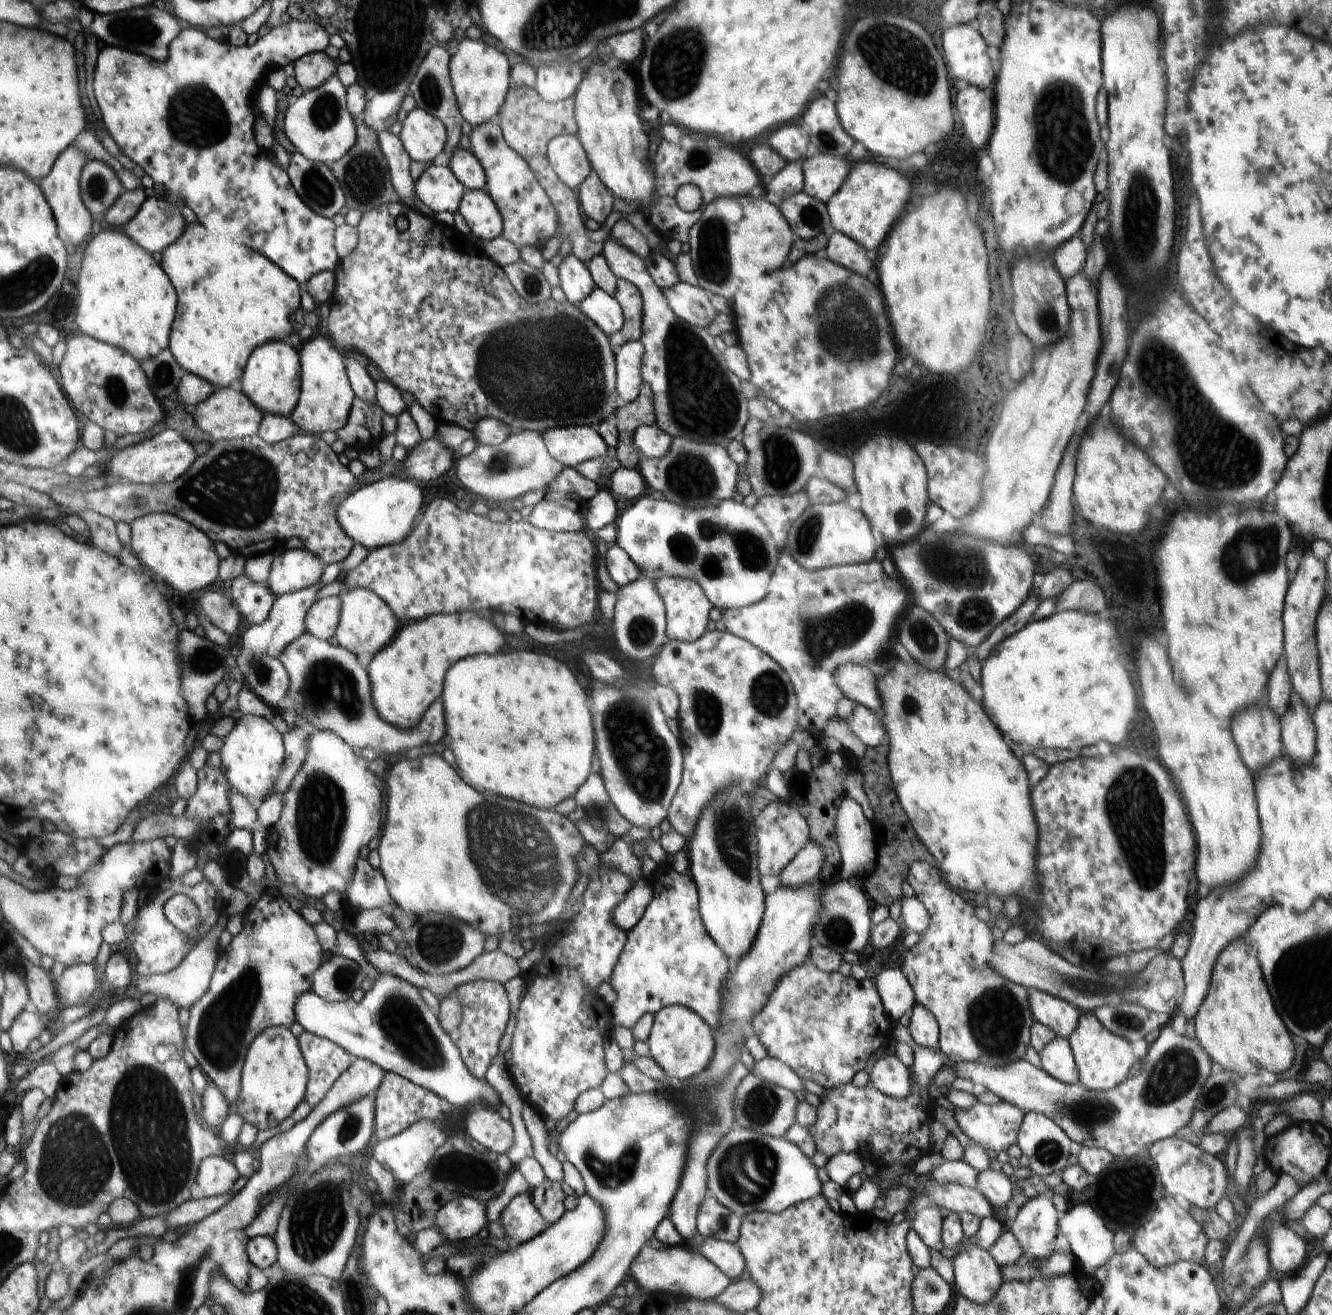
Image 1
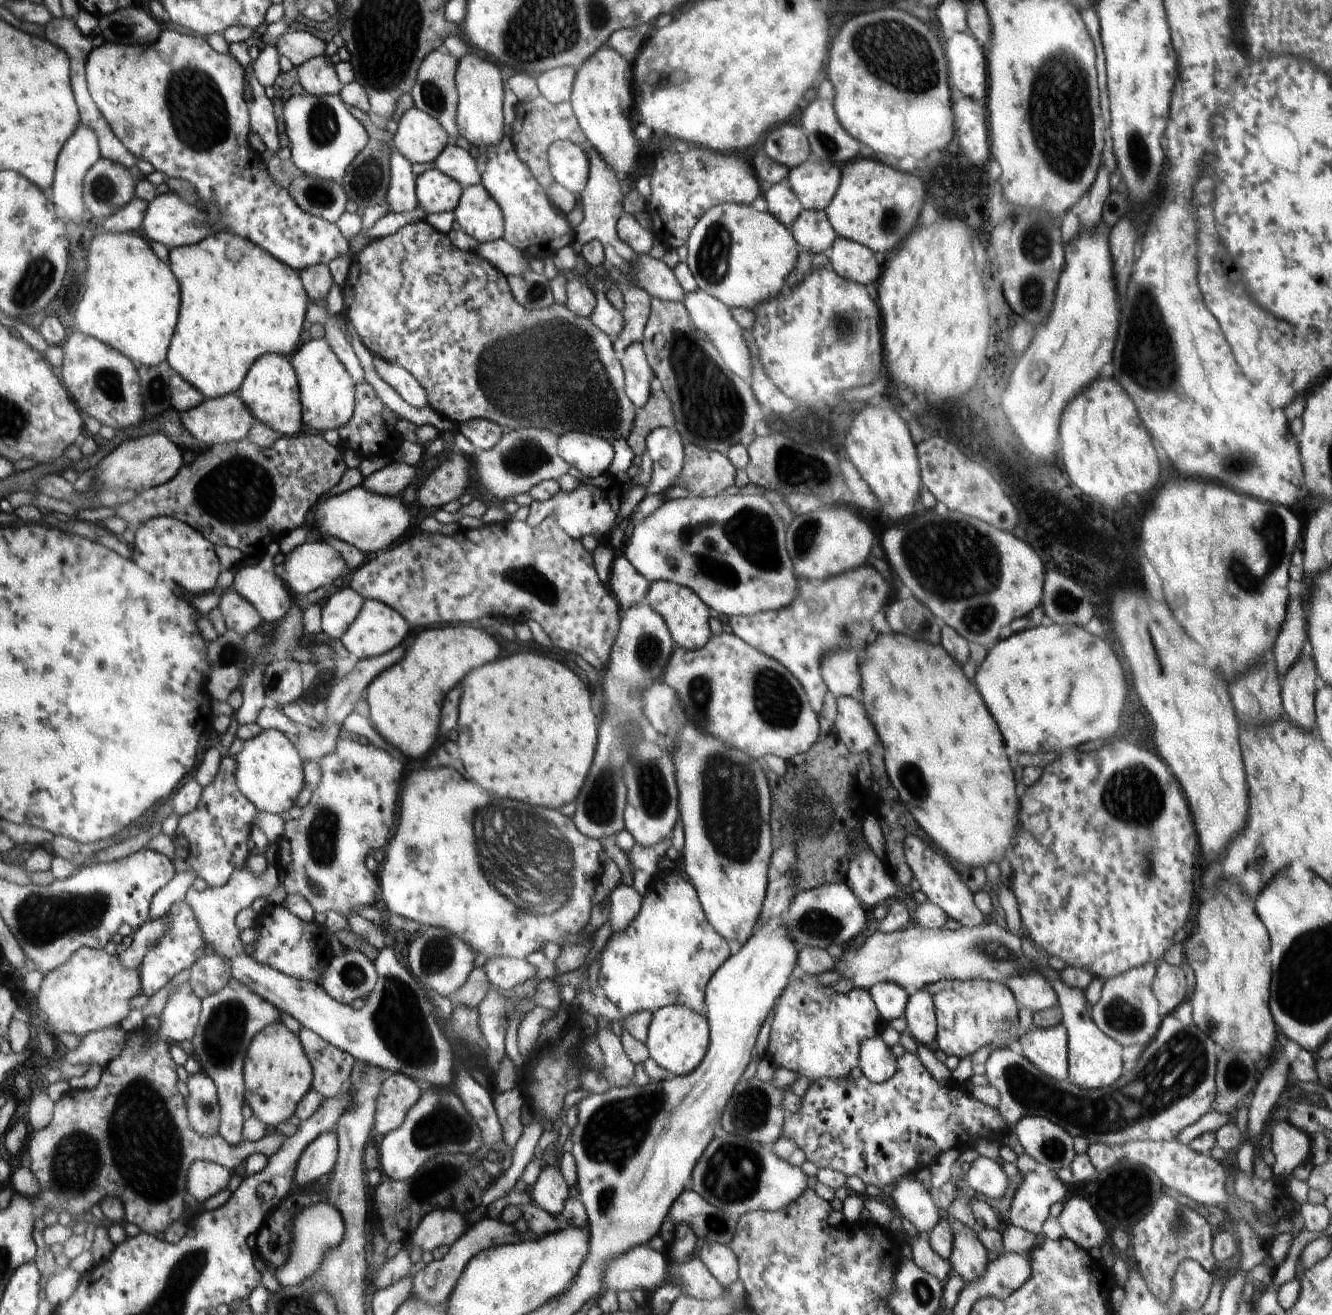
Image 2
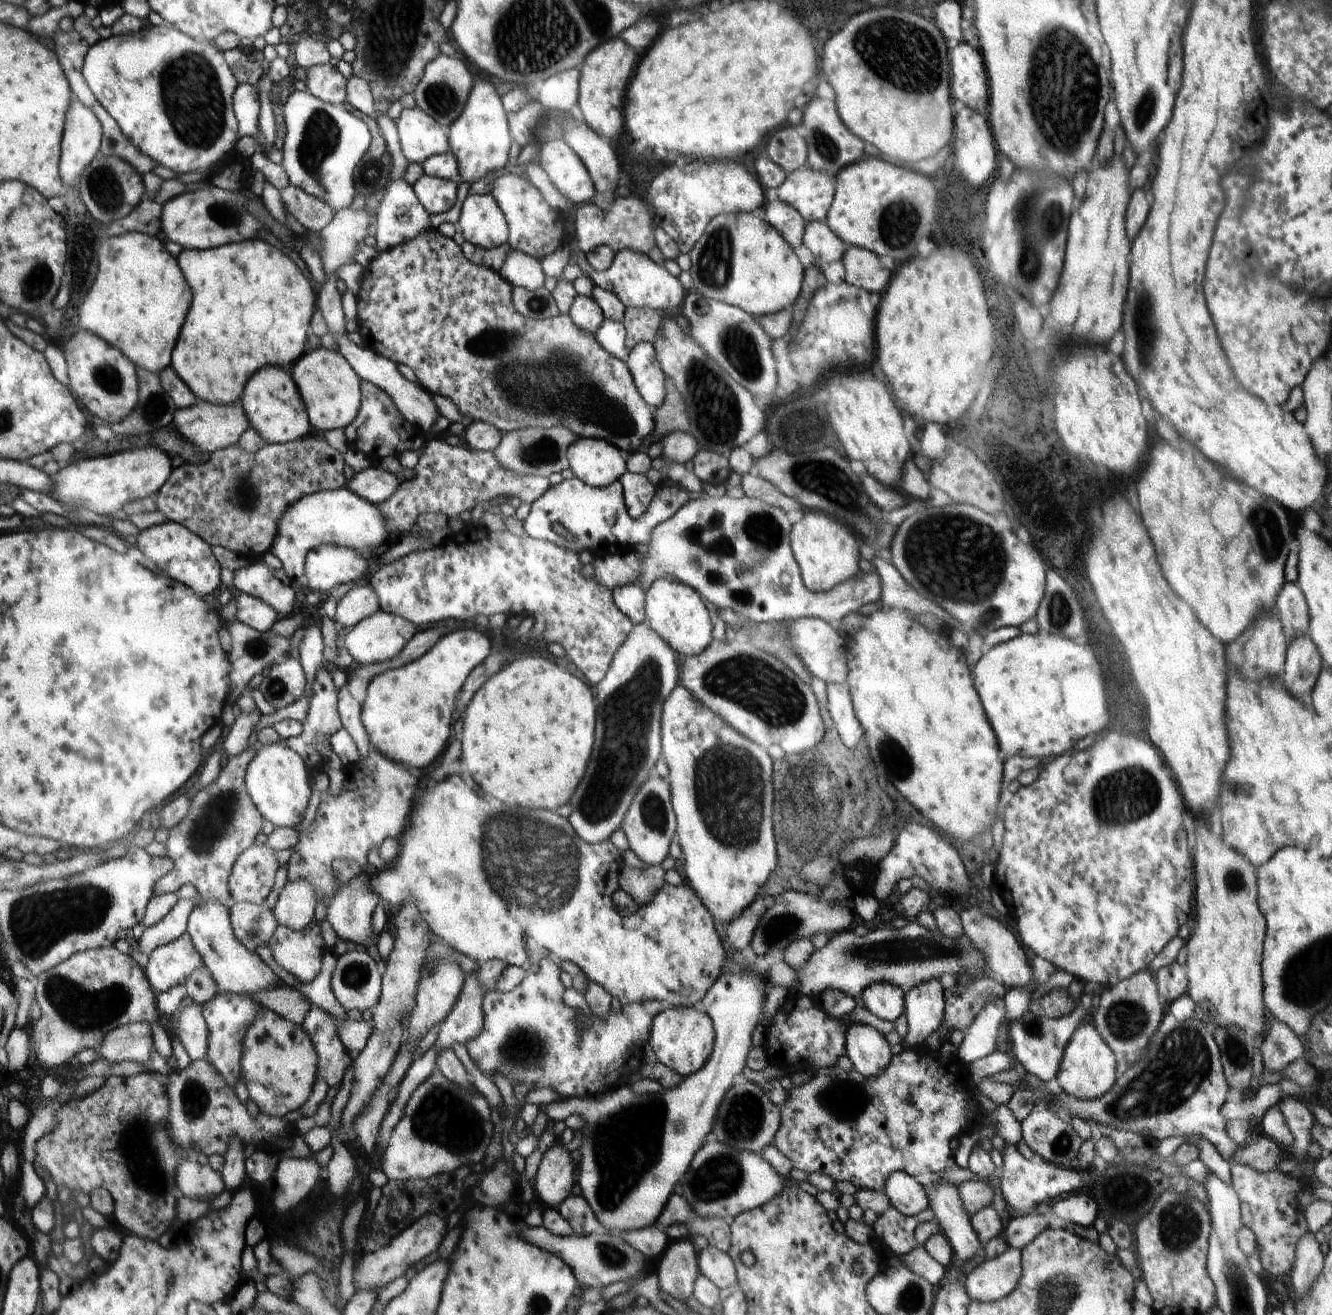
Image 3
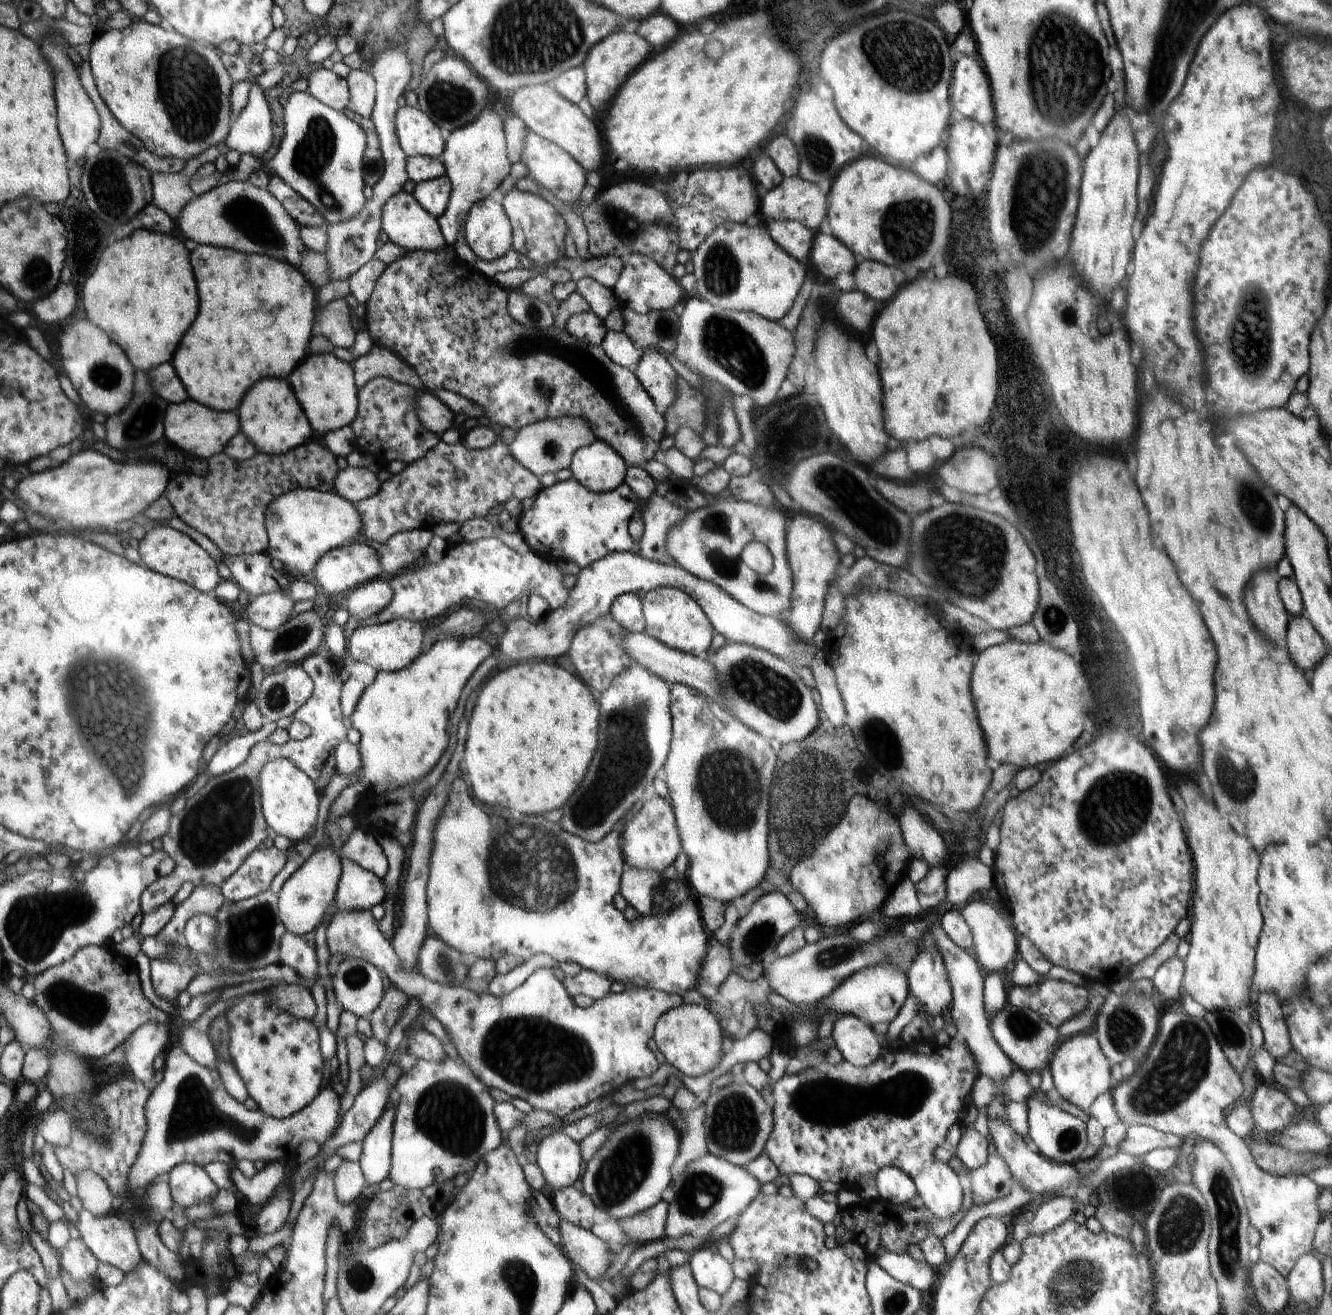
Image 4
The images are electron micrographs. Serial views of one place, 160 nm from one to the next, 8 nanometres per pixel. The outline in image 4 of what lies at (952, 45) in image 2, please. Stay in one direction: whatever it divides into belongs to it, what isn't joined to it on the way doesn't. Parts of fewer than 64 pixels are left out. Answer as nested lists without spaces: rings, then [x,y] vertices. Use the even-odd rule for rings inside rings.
[[[968,56],[956,60],[956,80],[952,80],[952,104],[964,116],[980,120],[980,124],[992,124],[994,108],[988,80],[982,68]]]

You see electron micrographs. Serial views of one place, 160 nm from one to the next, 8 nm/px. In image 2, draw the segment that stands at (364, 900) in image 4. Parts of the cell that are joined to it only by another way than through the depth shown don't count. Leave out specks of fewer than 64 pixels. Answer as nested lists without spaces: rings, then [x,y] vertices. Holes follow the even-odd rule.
[[[438,768],[438,770],[420,770],[412,772],[404,784],[404,800],[402,800],[402,812],[400,812],[400,828],[396,828],[396,836],[392,836],[392,842],[388,844],[385,851],[385,858],[379,866],[380,888],[383,889],[384,905],[387,912],[396,913],[404,918],[418,922],[420,927],[432,925],[444,927],[456,936],[464,939],[478,954],[488,954],[489,958],[494,957],[516,957],[526,959],[528,954],[536,950],[542,950],[546,942],[556,942],[562,948],[566,944],[583,944],[588,941],[584,937],[579,939],[578,934],[586,929],[590,920],[590,908],[592,908],[592,896],[596,890],[596,882],[601,880],[606,870],[609,857],[604,853],[602,844],[598,839],[584,836],[577,828],[575,821],[562,816],[558,810],[550,808],[538,808],[530,804],[522,804],[516,800],[490,800],[484,790],[480,790],[476,784],[468,782],[450,768]],[[673,869],[670,874],[659,874],[647,888],[640,913],[622,932],[614,933],[607,940],[599,963],[598,984],[624,1018],[640,1011],[654,1013],[668,1005],[682,1005],[704,1014],[707,984],[731,956],[728,942],[707,919],[695,885],[684,880],[679,872]]]

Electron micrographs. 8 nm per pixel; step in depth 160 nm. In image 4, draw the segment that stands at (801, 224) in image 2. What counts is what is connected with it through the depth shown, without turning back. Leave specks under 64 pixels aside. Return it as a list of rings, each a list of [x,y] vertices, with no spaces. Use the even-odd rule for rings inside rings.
[[[823,229],[814,233],[813,247],[809,256],[814,268],[820,274],[833,279],[838,272],[852,273],[854,270],[854,254],[844,246],[831,232]]]

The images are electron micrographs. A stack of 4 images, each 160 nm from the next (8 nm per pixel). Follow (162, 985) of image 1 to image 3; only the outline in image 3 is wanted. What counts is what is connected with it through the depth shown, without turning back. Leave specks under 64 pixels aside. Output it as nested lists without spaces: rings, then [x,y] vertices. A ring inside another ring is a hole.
[[[194,1002],[181,1004],[172,1016],[167,1017],[166,1024],[175,1032],[192,1060],[206,1060],[209,1034],[201,1005]]]

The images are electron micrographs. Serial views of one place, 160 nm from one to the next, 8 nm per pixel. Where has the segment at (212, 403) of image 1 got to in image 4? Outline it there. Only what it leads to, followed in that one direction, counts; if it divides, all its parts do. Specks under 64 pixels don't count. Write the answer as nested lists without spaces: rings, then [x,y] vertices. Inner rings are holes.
[[[190,398],[181,403],[170,403],[163,416],[164,439],[168,448],[176,446],[179,450],[207,460],[221,453],[240,430],[237,412],[217,411]]]

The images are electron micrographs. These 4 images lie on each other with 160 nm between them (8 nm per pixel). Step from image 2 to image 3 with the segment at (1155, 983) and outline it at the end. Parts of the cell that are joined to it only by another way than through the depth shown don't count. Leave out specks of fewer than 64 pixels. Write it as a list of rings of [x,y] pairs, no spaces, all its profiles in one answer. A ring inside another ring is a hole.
[[[1177,961],[1159,968],[1155,973],[1155,983],[1159,996],[1165,1005],[1187,994],[1189,987],[1187,965],[1180,965]]]

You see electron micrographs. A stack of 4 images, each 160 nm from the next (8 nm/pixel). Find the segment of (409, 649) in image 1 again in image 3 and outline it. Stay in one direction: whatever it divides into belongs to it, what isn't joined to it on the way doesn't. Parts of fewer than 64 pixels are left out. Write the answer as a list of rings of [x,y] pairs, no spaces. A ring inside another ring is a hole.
[[[459,628],[450,635],[444,635],[426,654],[412,663],[401,667],[387,669],[370,680],[364,702],[361,704],[360,720],[366,731],[370,749],[379,752],[384,758],[406,768],[426,768],[432,764],[446,748],[450,730],[452,730],[452,714],[458,694],[464,686],[464,680],[476,667],[481,666],[490,655],[488,638]]]

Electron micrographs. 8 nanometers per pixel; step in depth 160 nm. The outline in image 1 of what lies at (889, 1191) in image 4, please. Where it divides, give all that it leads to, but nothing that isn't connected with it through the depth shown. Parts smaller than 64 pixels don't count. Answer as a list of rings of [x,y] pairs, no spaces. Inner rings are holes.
[[[936,1205],[923,1206],[914,1212],[912,1228],[929,1249],[941,1245],[941,1230],[945,1213]]]

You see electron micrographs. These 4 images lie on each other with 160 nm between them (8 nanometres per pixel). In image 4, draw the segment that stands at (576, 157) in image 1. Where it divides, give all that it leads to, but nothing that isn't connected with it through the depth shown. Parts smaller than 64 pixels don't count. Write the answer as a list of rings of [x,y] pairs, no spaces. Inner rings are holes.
[[[534,132],[527,134],[525,149],[523,150],[521,160],[529,168],[529,174],[534,180],[544,188],[547,188],[566,205],[576,202],[586,188],[586,174],[584,168],[578,163],[568,151],[560,148],[559,145],[552,141],[546,140]]]

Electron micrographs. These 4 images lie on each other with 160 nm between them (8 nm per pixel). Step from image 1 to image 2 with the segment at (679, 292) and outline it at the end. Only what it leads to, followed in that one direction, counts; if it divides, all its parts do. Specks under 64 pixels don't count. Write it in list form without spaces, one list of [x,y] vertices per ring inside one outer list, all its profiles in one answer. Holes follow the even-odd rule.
[[[698,289],[696,292],[685,294],[684,306],[690,314],[692,322],[698,330],[707,333],[708,340],[717,348],[719,355],[723,358],[726,368],[734,372],[736,376],[748,380],[752,378],[752,355],[744,340],[744,328],[732,317],[730,306],[720,302],[716,297],[710,296],[707,292]]]

